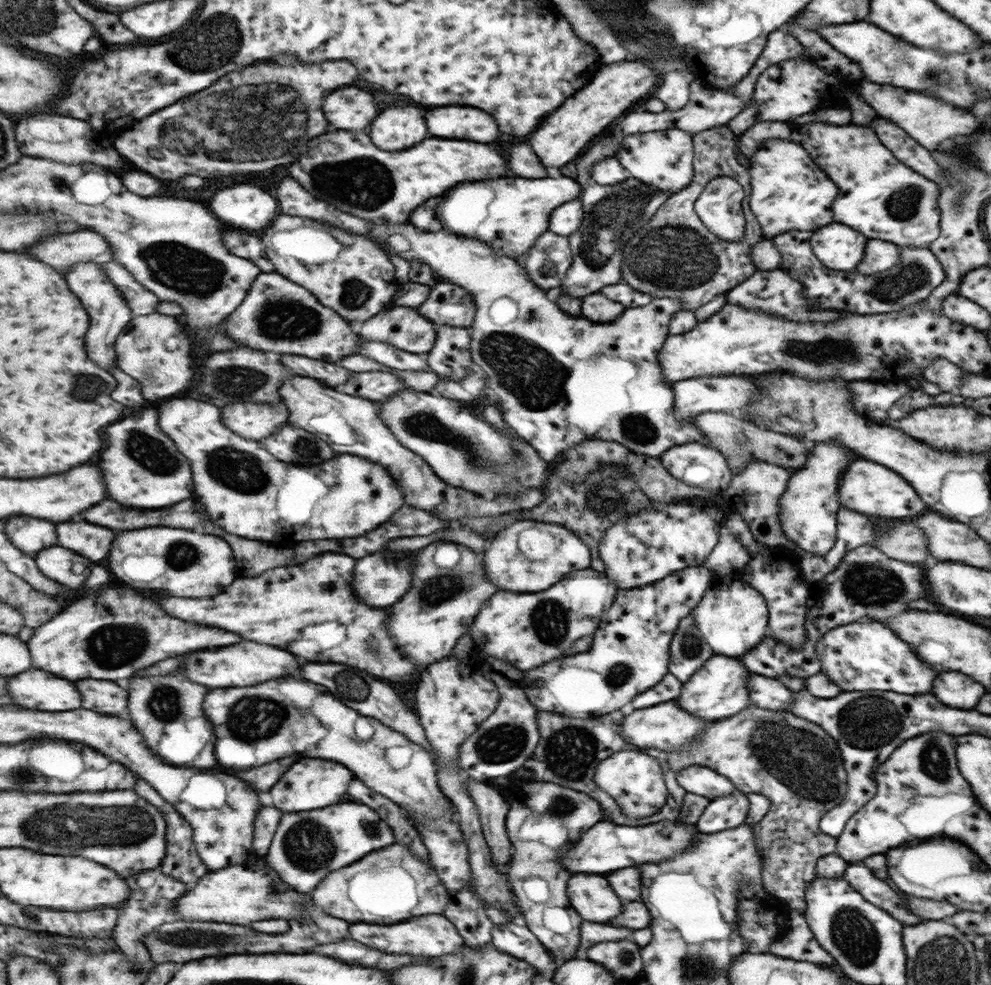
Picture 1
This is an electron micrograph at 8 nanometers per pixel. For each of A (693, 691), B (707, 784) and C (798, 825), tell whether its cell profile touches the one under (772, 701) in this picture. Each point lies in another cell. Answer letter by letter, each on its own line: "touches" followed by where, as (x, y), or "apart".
A: touches (747, 688)
B: apart
C: touches (767, 709)

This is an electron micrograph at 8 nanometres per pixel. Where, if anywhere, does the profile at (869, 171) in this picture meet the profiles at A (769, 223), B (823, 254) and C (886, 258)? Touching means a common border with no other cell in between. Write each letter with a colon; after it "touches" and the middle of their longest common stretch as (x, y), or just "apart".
A: touches (822, 171)
B: touches (851, 228)
C: touches (884, 240)

